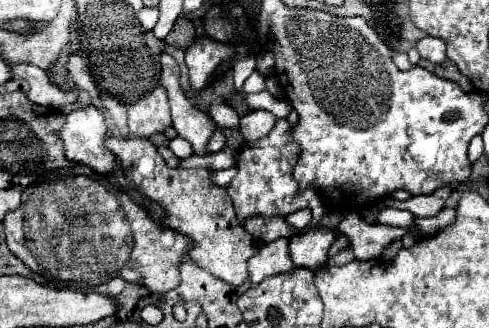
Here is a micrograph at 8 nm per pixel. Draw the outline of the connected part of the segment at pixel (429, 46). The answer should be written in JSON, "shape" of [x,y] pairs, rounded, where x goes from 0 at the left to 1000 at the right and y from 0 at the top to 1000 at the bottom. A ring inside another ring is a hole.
{"shape":[[[873,110],[873,116],[857,122],[849,146],[857,152],[865,183],[877,183],[885,195],[902,195],[910,183],[910,128],[898,122],[898,116]]]}

